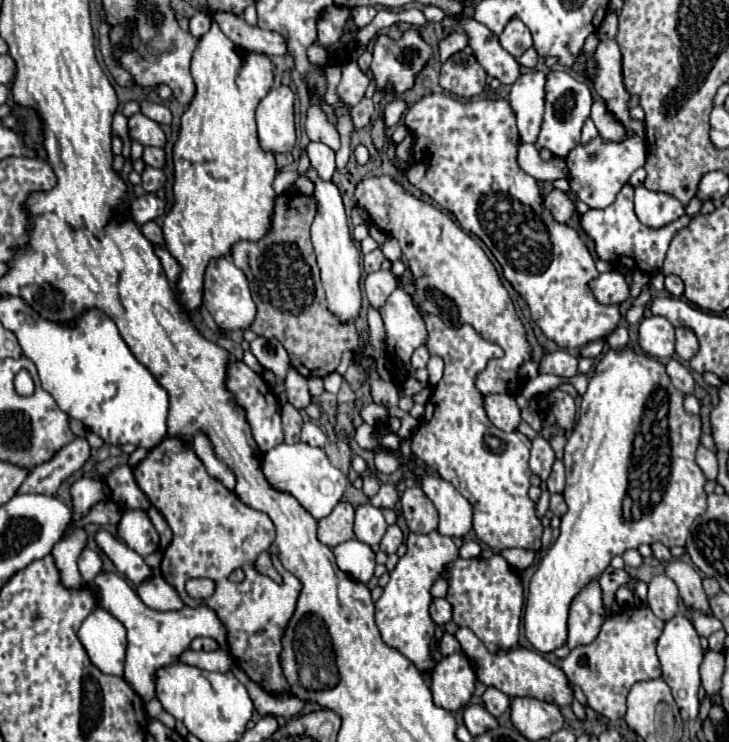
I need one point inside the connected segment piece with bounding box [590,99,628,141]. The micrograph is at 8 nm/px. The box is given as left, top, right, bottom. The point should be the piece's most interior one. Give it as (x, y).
(610, 130)

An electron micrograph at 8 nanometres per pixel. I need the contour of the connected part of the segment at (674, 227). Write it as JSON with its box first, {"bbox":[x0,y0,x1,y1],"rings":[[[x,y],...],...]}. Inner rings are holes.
{"bbox":[580,183,690,273],"rings":[[[626,183],[616,201],[612,205],[608,205],[606,209],[588,209],[586,213],[580,215],[580,227],[586,231],[586,235],[596,243],[596,255],[612,265],[620,265],[624,269],[632,269],[632,271],[642,271],[642,273],[658,273],[662,267],[662,261],[666,257],[668,245],[674,239],[674,235],[684,229],[690,223],[690,217],[682,215],[680,219],[676,219],[674,223],[660,227],[660,229],[650,229],[644,227],[636,213],[634,213],[634,187],[630,183]]]}

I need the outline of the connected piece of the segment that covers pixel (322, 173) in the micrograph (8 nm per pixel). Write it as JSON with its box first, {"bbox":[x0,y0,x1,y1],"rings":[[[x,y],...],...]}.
{"bbox":[306,143,336,181],"rings":[[[310,143],[306,147],[306,153],[310,159],[310,167],[316,169],[318,177],[322,177],[324,181],[330,181],[334,169],[336,169],[334,151],[330,147],[326,147],[324,143]]]}

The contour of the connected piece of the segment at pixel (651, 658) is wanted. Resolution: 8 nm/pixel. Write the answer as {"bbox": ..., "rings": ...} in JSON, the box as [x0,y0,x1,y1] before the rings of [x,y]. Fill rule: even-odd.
{"bbox":[558,607,664,719],"rings":[[[628,607],[618,615],[612,615],[604,621],[598,637],[582,647],[574,647],[564,659],[558,659],[558,667],[568,675],[570,683],[580,685],[580,689],[584,691],[588,705],[602,713],[608,719],[622,719],[626,713],[626,695],[630,691],[630,687],[636,681],[648,681],[648,679],[658,679],[662,675],[660,671],[660,661],[656,657],[656,641],[662,633],[664,621],[660,621],[648,607]]]}

